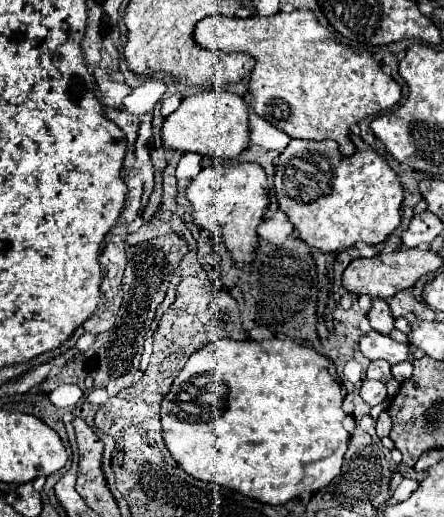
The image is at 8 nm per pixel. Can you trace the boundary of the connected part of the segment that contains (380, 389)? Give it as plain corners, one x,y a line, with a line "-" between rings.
363,380
361,388
359,388
359,396
369,404
369,406
377,406
387,398
387,390
383,382
377,380

